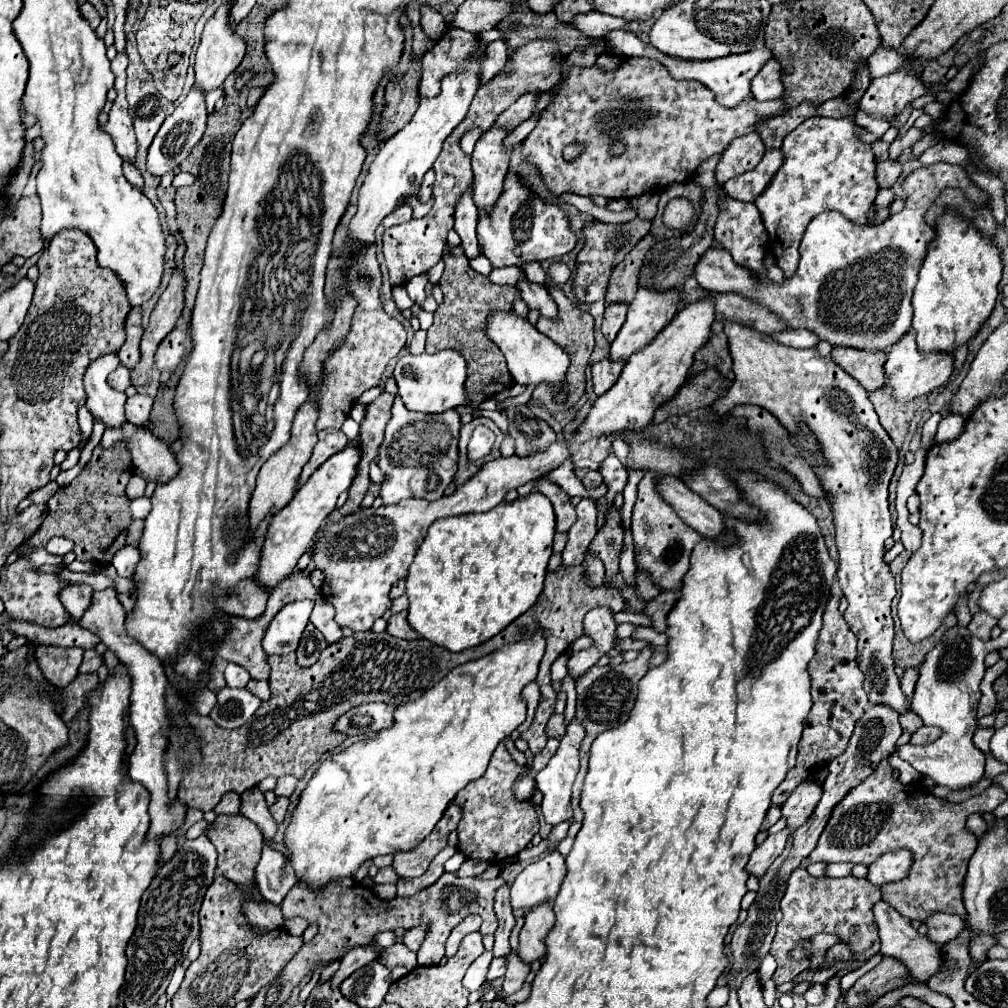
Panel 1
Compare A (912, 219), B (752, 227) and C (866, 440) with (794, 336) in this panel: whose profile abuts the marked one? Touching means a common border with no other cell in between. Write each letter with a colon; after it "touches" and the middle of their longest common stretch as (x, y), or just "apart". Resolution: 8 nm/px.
A: touches (806, 329)
B: apart
C: touches (789, 345)

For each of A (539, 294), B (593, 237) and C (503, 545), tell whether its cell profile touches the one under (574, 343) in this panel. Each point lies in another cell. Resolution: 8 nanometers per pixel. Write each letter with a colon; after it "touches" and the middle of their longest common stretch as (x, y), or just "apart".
A: touches (555, 306)
B: touches (575, 301)
C: apart

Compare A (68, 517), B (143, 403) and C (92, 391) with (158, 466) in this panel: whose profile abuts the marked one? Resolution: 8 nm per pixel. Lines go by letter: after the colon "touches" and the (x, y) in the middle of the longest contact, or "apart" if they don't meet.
A: touches (115, 445)
B: touches (134, 423)
C: touches (116, 426)

